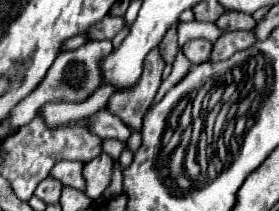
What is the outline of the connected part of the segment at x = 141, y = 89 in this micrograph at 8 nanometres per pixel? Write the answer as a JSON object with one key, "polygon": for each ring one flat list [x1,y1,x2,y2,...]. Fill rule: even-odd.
{"polygon":[[154,47,146,55,144,73,142,73,140,81,132,89,112,95,108,101,108,111,114,113,118,119,122,119,122,123,126,123,132,131,142,129,142,117,148,111,148,107,160,87,164,65,166,63,160,55,160,49]]}

